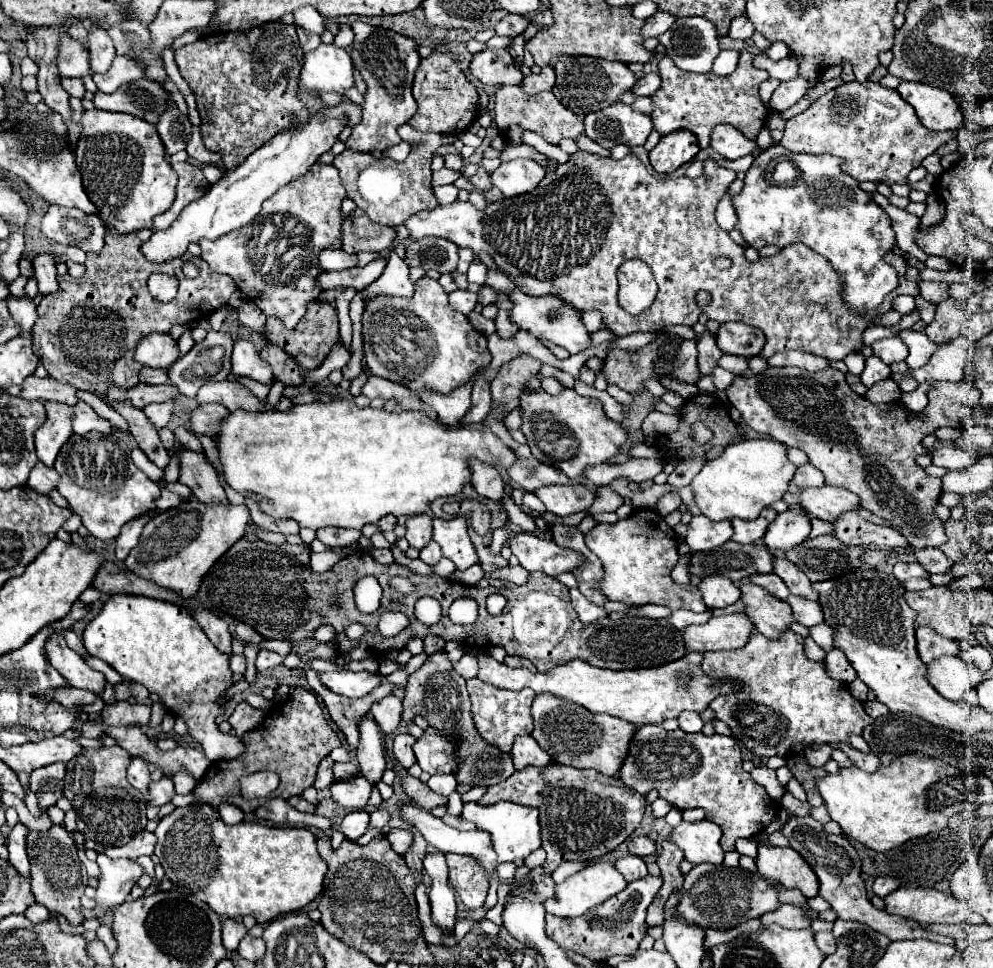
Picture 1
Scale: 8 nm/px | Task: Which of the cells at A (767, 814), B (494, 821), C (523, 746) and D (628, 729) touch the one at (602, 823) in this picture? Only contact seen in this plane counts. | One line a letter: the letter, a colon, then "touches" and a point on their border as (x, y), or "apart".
A: touches (629, 786)
B: touches (522, 805)
C: touches (534, 767)
D: touches (585, 768)

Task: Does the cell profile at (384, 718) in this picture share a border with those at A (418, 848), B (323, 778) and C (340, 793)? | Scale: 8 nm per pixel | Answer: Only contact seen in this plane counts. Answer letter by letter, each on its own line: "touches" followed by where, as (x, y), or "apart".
A: apart
B: apart
C: apart

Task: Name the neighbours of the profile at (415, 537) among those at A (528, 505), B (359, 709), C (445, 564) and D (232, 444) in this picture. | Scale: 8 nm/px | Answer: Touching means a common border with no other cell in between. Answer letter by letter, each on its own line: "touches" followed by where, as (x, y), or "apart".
A: apart
B: apart
C: apart
D: touches (418, 514)

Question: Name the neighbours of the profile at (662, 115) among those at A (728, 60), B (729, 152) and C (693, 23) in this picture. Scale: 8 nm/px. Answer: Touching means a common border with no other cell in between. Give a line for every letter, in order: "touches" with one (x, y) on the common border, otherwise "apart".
A: touches (730, 72)
B: touches (734, 127)
C: touches (683, 69)

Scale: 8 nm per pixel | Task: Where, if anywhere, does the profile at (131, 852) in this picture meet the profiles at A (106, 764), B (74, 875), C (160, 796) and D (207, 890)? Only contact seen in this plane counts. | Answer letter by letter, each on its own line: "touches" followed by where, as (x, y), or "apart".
A: touches (127, 843)
B: apart
C: apart
D: touches (155, 843)

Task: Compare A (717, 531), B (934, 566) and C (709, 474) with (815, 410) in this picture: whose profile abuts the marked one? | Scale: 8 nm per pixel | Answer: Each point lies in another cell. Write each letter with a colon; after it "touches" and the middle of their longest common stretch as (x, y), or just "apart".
A: apart
B: touches (927, 547)
C: touches (776, 440)

